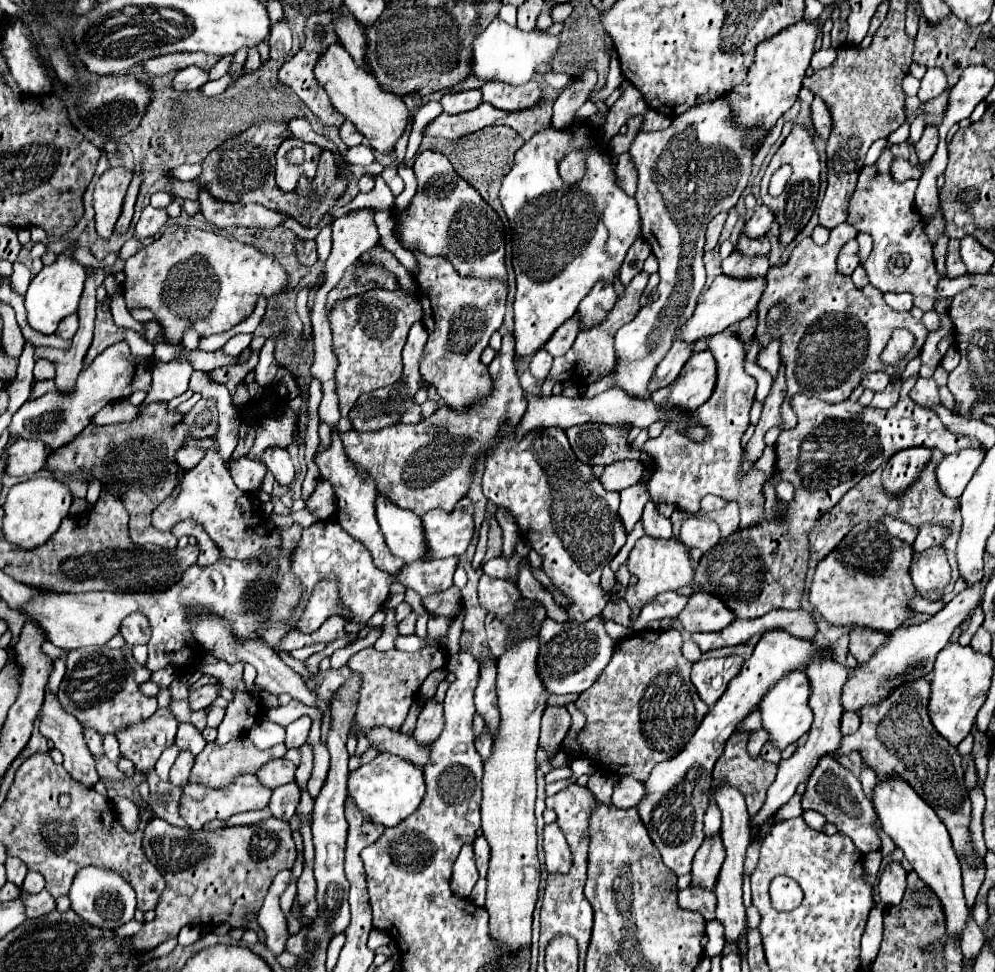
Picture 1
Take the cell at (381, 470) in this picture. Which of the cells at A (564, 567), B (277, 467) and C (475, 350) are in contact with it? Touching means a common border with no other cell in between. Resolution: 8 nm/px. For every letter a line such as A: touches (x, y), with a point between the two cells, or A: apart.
A: touches (497, 434)
B: apart
C: touches (475, 398)

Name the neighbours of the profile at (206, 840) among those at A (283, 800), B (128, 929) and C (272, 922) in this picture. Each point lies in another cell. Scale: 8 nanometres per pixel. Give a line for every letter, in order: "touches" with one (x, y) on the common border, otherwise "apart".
A: touches (280, 819)
B: touches (138, 931)
C: touches (260, 907)

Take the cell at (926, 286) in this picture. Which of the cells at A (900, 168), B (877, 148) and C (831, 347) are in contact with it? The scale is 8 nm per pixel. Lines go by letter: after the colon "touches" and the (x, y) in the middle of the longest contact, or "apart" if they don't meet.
A: touches (894, 178)
B: touches (877, 159)
C: touches (876, 287)

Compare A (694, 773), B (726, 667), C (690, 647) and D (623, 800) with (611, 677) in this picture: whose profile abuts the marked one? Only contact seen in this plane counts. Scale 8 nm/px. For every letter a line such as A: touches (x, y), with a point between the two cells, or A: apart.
A: touches (682, 749)
B: touches (696, 689)
C: touches (684, 655)
D: touches (630, 776)

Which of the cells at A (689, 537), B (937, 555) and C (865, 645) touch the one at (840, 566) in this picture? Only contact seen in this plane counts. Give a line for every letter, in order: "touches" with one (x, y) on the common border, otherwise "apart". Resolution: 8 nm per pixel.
A: apart
B: touches (910, 574)
C: touches (882, 631)

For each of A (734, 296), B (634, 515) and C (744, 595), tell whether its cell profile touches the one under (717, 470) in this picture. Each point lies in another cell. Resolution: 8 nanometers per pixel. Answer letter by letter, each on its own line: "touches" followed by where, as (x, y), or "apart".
A: touches (719, 332)
B: touches (648, 492)
C: touches (762, 508)

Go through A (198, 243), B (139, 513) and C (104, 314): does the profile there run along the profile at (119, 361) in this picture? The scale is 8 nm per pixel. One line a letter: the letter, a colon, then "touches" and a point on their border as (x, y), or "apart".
A: apart
B: touches (72, 439)
C: touches (103, 350)

